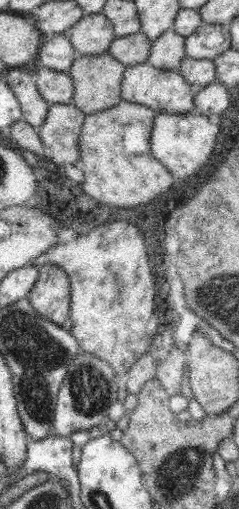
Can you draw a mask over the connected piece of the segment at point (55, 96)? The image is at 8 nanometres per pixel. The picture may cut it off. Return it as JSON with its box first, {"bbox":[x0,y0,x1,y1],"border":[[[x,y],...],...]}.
{"bbox":[35,66,74,104],"border":[[[42,66],[35,74],[35,85],[49,104],[69,104],[74,95],[73,80],[68,73]]]}

